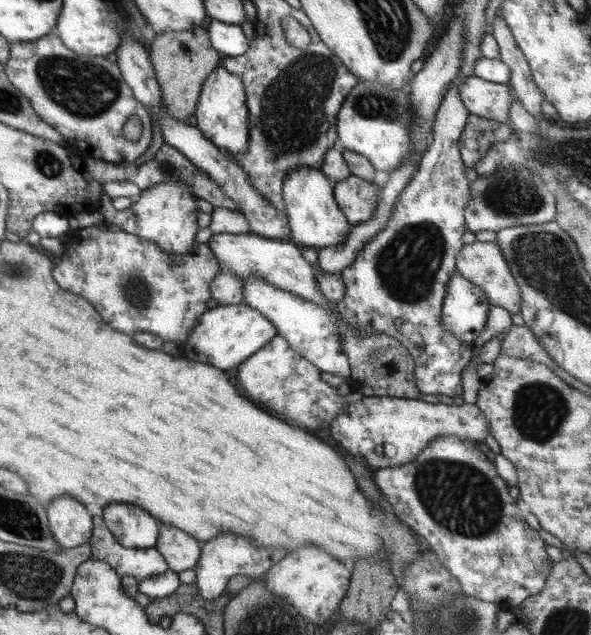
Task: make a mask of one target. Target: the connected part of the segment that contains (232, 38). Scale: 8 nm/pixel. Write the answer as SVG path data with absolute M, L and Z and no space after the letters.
M212 19L208 24L207 33L211 45L222 56L242 56L249 47L249 40L240 25L226 24Z

